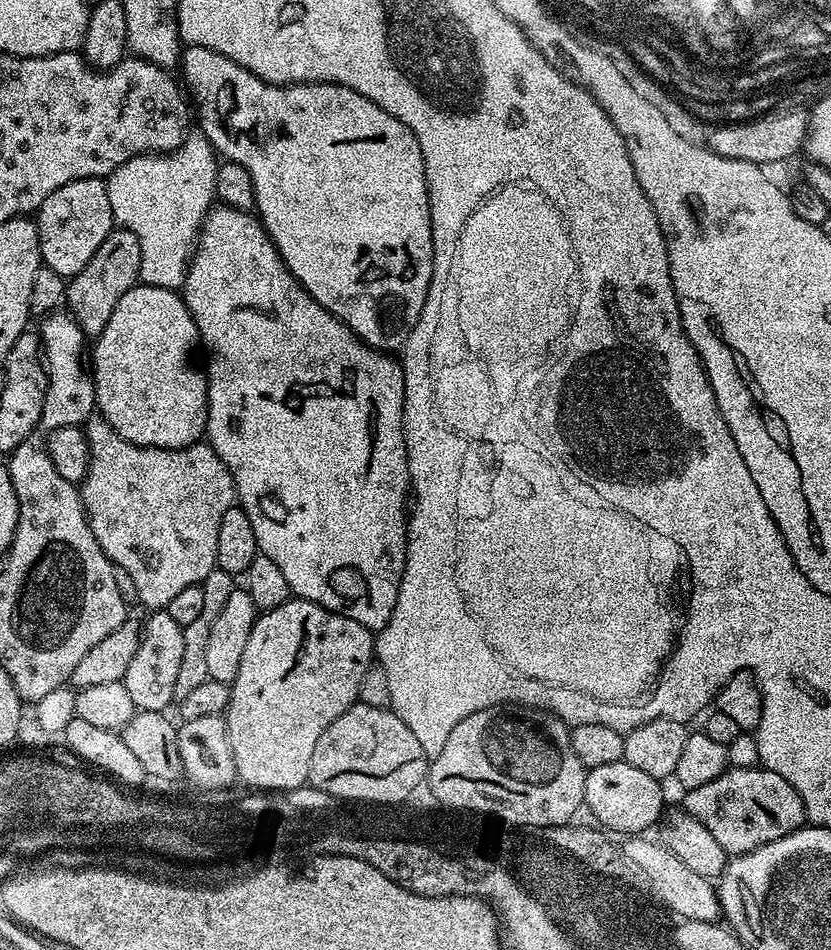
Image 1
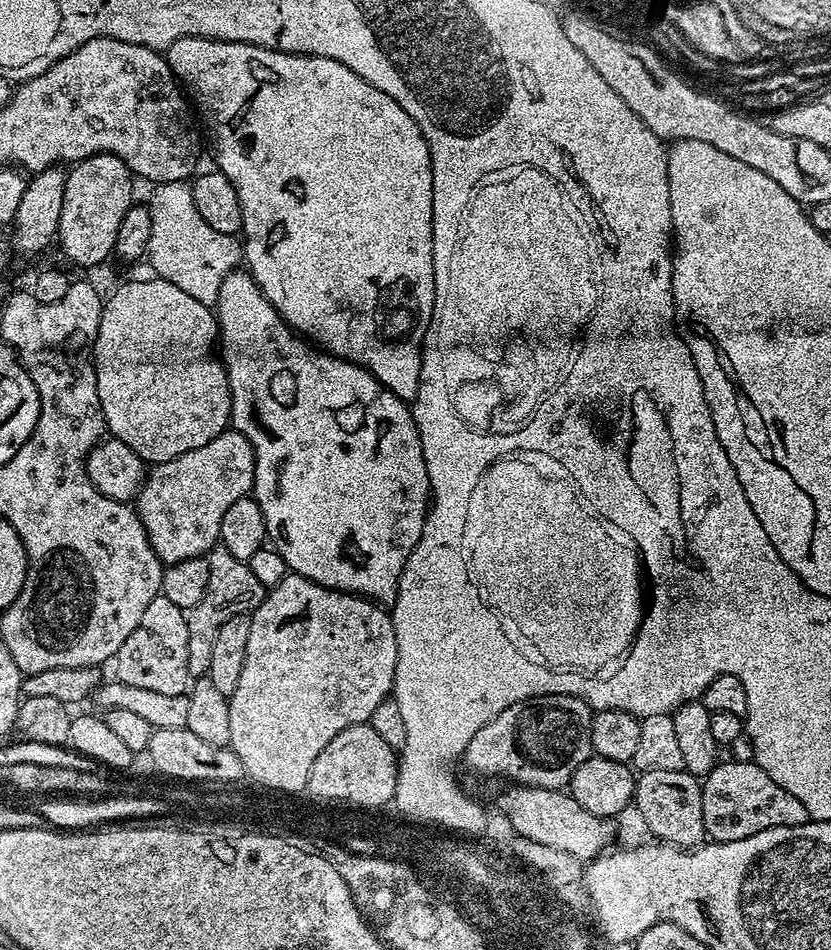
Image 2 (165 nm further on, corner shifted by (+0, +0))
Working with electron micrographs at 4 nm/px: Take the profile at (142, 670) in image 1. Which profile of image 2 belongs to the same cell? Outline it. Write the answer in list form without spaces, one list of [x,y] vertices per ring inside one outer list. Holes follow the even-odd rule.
[[[163,594],[154,598],[150,606],[146,606],[146,614],[142,614],[142,622],[134,626],[134,634],[122,642],[114,657],[116,664],[115,679],[126,686],[136,686],[141,690],[155,690],[157,694],[185,695],[190,688],[190,677],[188,675],[188,663],[186,662],[186,641],[190,630],[188,629],[188,617],[185,609],[174,606],[170,598]]]

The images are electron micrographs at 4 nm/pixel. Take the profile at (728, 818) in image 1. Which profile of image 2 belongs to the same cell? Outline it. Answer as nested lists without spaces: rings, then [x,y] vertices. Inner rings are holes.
[[[733,758],[728,762],[717,763],[702,780],[702,822],[709,841],[717,844],[738,842],[742,838],[762,834],[762,830],[808,823],[810,817],[806,806],[802,806],[794,794],[782,790],[766,770],[754,762]]]

